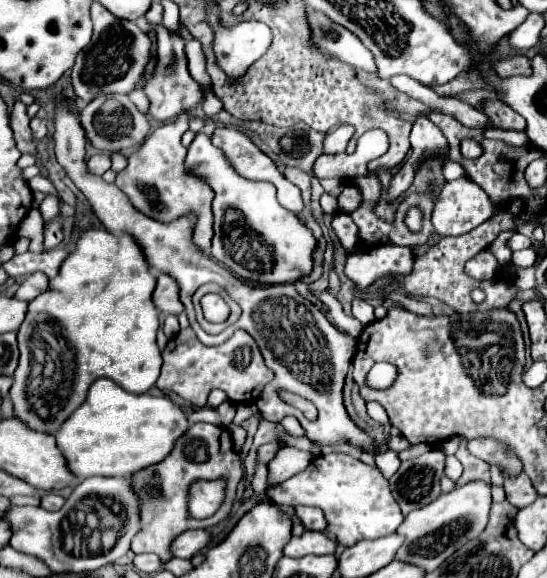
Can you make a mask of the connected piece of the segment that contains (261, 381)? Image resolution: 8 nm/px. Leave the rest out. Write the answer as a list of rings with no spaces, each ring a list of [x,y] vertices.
[[[183,329],[163,349],[163,367],[157,379],[157,387],[161,391],[165,389],[177,393],[181,399],[189,401],[195,407],[203,407],[211,389],[225,391],[233,403],[253,403],[271,379],[273,371],[263,363],[257,343],[249,333],[235,331],[235,335],[223,345],[207,347],[191,329]]]

